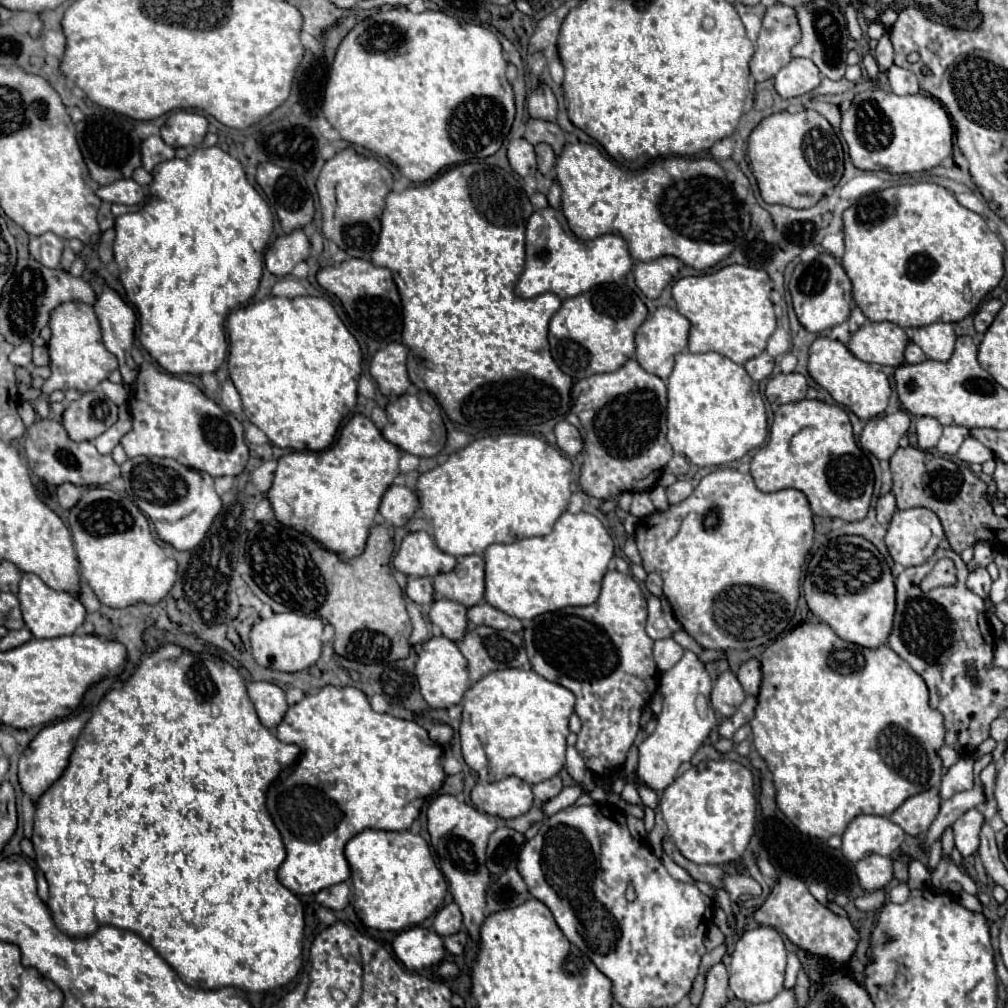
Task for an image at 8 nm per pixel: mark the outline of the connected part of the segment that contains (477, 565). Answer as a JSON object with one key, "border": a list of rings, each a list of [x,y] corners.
{"border":[[[462,556],[452,572],[434,578],[436,598],[446,598],[472,608],[484,600],[484,558]]]}

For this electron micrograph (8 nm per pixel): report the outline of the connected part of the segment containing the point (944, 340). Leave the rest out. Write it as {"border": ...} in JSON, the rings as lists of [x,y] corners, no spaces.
{"border":[[[936,322],[924,328],[916,328],[912,334],[912,342],[918,344],[928,358],[938,360],[938,362],[948,362],[954,352],[956,334],[954,334],[952,324]]]}

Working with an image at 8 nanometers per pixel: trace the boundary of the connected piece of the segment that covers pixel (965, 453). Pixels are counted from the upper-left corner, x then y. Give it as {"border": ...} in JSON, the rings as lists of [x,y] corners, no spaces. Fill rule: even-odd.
{"border":[[[966,438],[966,442],[960,446],[958,454],[956,454],[962,462],[966,464],[984,464],[986,460],[992,460],[994,454],[990,448],[986,448],[982,442],[978,442],[976,438]]]}

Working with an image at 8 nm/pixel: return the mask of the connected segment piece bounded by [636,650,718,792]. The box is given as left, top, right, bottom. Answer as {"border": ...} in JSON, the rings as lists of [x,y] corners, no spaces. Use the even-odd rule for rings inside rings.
{"border":[[[686,650],[682,660],[662,674],[658,692],[662,694],[662,714],[658,718],[656,730],[640,744],[640,760],[638,760],[638,780],[650,786],[656,792],[662,792],[676,778],[676,772],[682,762],[690,762],[690,758],[698,752],[710,732],[718,726],[714,708],[710,704],[712,678],[698,658],[698,654]]]}

